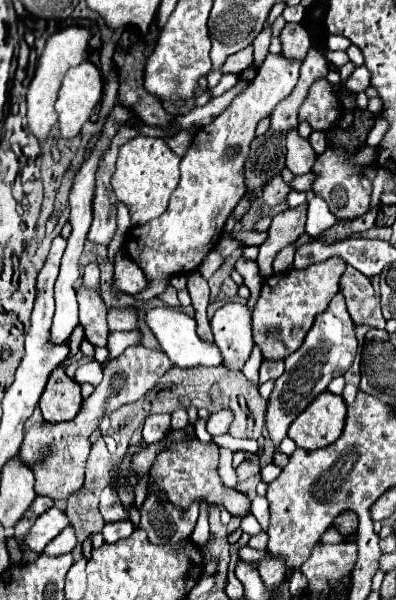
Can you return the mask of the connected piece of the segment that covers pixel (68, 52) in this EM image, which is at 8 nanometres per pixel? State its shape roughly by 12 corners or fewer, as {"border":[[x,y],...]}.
{"border":[[90,32],[50,36],[28,86],[28,130],[44,144],[68,68],[86,58]]}

